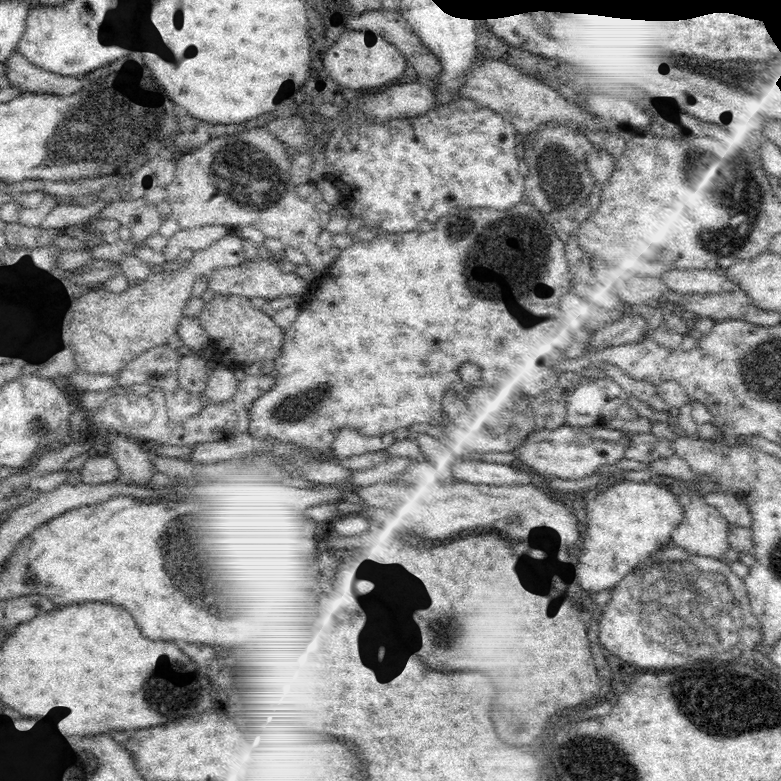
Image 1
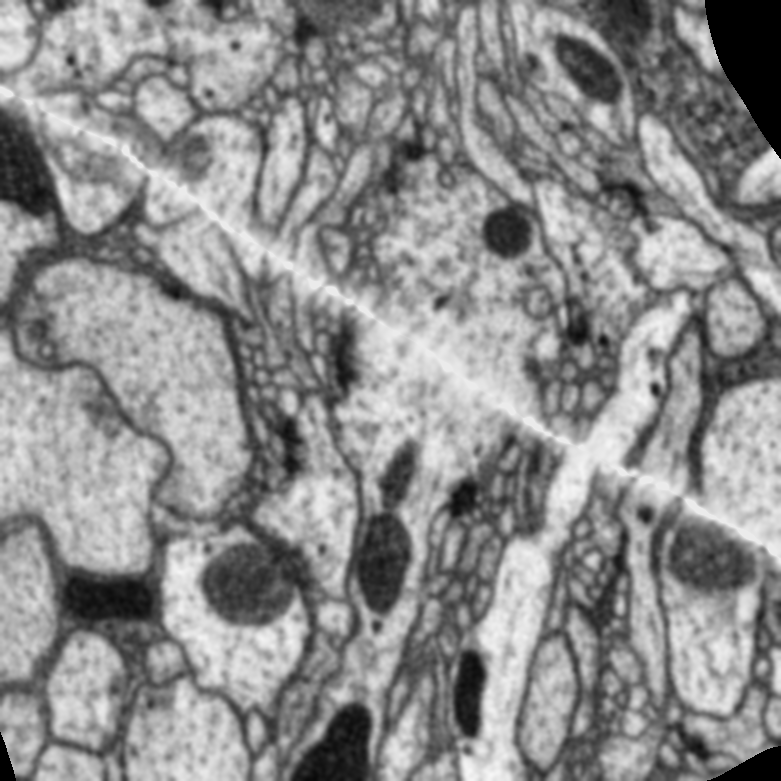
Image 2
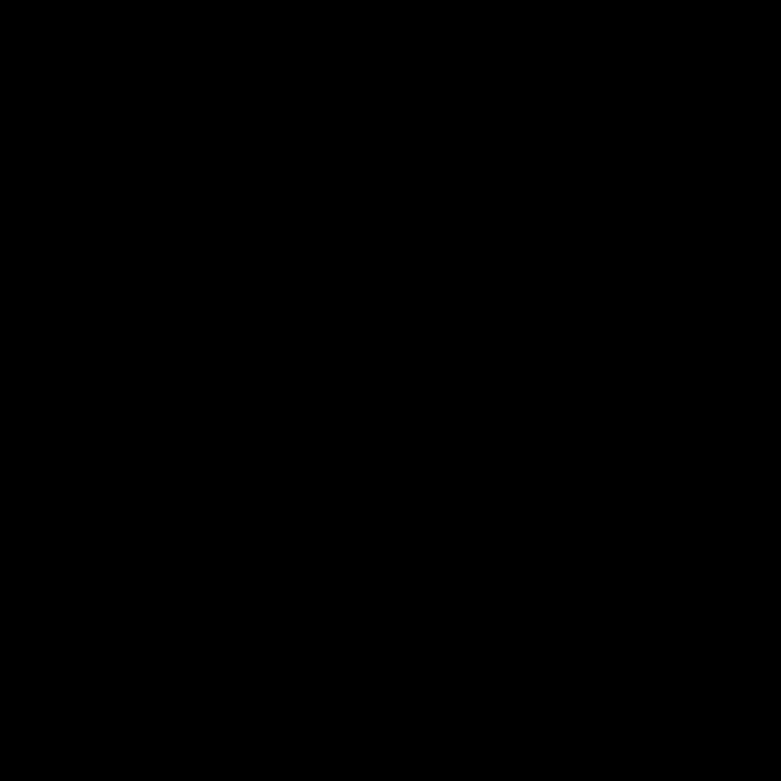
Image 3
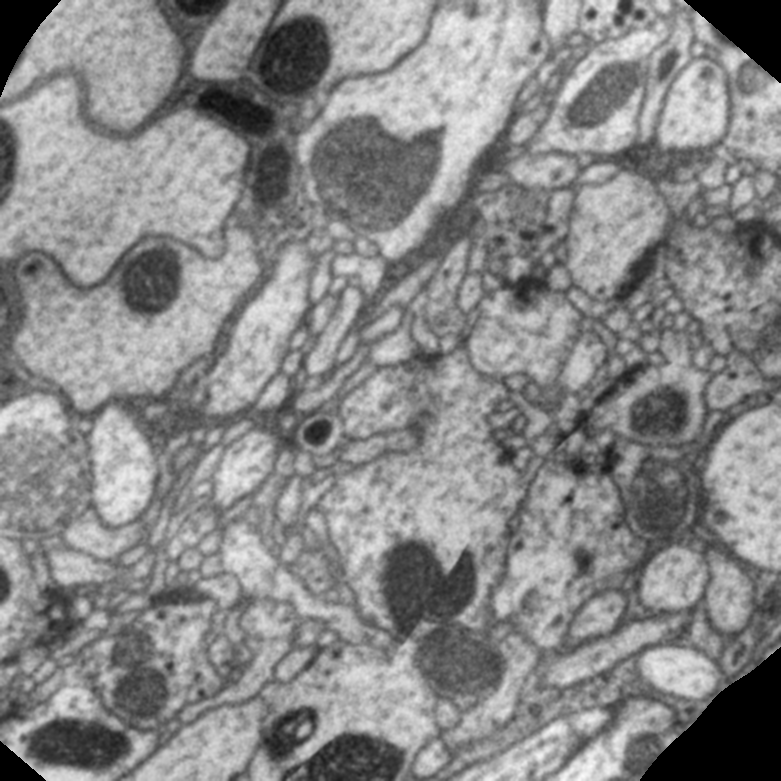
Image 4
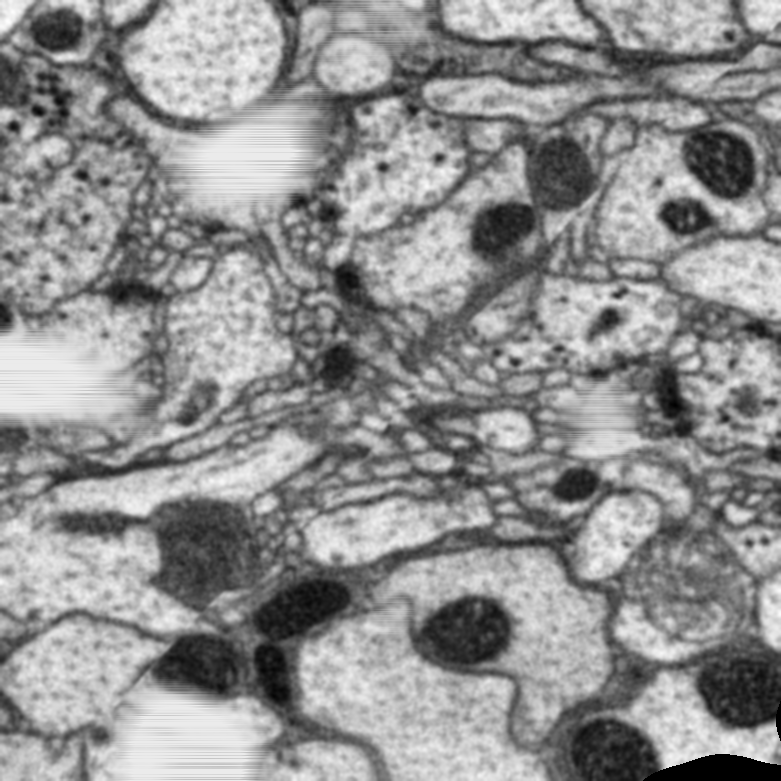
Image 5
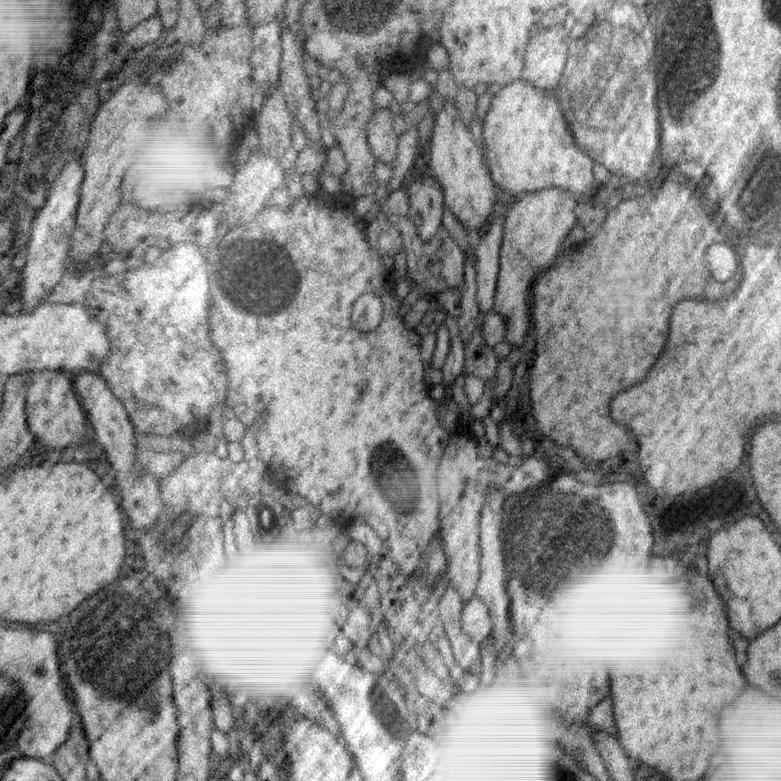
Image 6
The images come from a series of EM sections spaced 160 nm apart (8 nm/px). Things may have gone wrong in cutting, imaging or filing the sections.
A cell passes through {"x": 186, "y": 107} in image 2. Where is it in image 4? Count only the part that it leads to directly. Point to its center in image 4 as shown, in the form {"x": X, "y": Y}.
{"x": 89, "y": 537}

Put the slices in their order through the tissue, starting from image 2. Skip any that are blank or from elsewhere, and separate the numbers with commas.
2, 6, 1, 4, 5

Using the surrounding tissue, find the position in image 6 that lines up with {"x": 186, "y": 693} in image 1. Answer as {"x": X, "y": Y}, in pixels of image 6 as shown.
{"x": 693, "y": 573}

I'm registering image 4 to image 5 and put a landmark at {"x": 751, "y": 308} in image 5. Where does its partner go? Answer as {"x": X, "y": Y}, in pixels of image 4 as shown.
{"x": 206, "y": 714}

